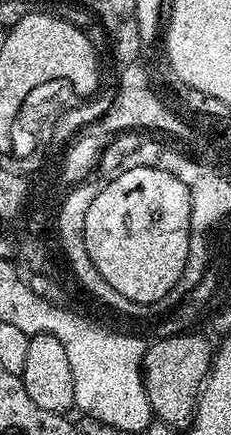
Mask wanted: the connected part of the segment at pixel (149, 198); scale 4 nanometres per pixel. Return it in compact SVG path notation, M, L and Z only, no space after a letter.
M160 166L123 172L100 190L84 214L85 249L93 265L113 290L136 303L156 302L176 285L187 261L190 233L188 190L180 178L168 174Z

